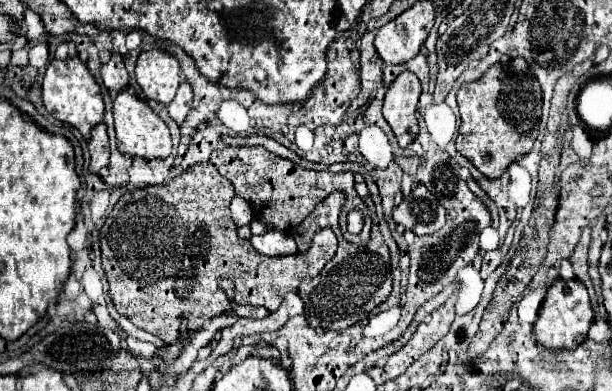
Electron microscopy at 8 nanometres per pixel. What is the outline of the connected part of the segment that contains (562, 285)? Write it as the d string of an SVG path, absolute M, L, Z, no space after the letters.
M558 278L548 288L548 294L540 304L538 320L534 324L534 334L536 334L538 342L550 350L574 350L586 338L586 332L588 332L592 320L594 320L594 310L590 306L586 286L576 278L572 278L572 280Z

